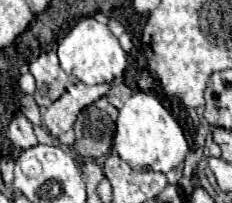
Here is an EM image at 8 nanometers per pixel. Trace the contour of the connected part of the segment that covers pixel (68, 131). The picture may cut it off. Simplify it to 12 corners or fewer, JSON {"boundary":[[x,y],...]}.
{"boundary":[[76,82],[48,106],[46,128],[66,146],[84,106],[106,96],[112,82]]}

